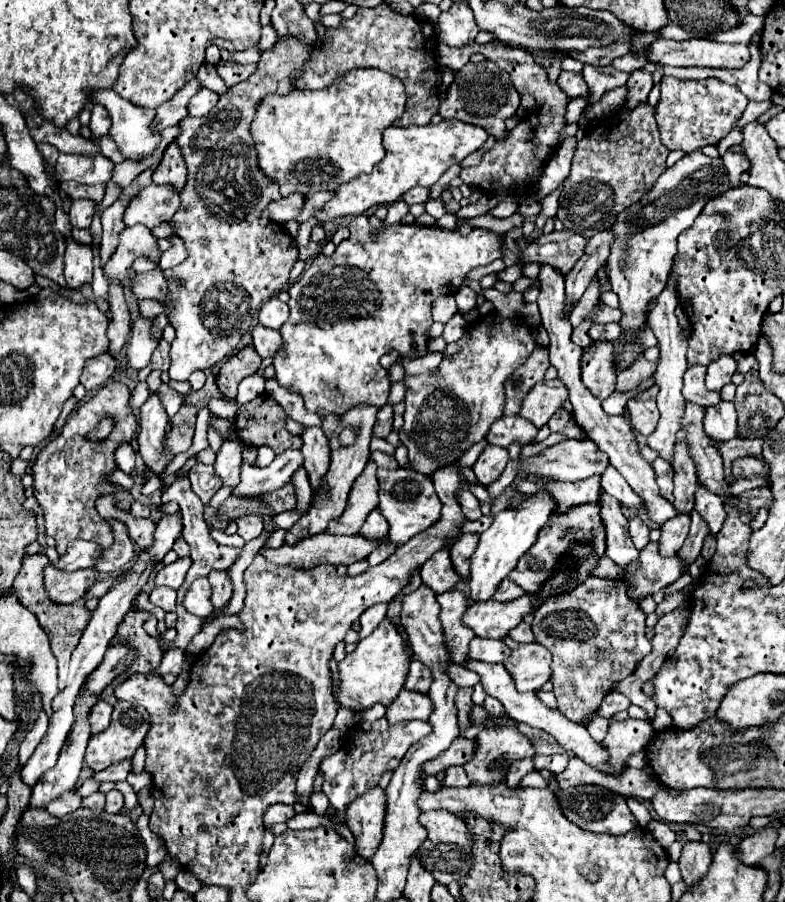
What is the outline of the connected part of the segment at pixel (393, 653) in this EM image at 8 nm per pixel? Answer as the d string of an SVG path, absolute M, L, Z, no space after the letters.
M391 618L383 620L371 636L363 638L357 644L355 652L347 654L345 660L339 662L339 678L341 678L341 688L337 694L339 704L351 710L371 708L375 702L389 706L397 698L399 690L405 686L411 660L413 660L411 646L409 642L405 642L403 632L393 624Z

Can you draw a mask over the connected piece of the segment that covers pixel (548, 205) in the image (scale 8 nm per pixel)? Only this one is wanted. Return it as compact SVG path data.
M563 185L559 186L557 190L549 194L548 196L544 197L539 201L542 210L540 211L539 215L537 216L535 221L536 228L541 231L547 221L548 217L553 217L556 215L558 209L558 202L559 196L563 191Z

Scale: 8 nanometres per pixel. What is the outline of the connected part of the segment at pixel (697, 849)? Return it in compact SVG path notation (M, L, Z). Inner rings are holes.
M687 842L683 846L679 868L687 886L695 884L707 872L709 864L711 864L711 852L705 842Z

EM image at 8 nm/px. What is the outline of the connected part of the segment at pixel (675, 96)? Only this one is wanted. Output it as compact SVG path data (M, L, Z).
M665 76L661 80L661 100L655 106L655 120L659 124L661 142L669 150L683 152L693 152L707 144L715 146L735 128L747 104L747 96L737 86L725 84L717 78L679 80L673 76Z

